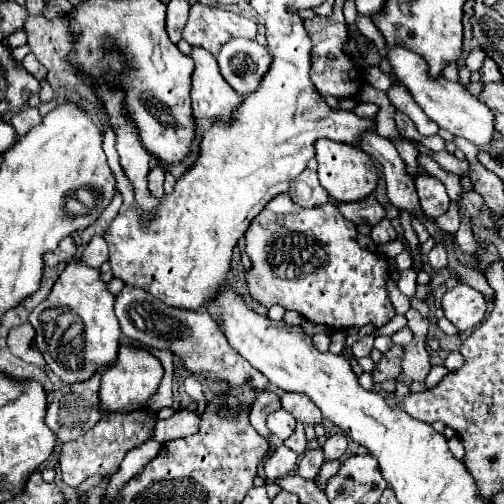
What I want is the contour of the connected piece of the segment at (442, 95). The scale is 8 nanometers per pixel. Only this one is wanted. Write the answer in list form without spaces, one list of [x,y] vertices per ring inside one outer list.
[[[389,46],[387,48],[387,60],[389,60],[391,72],[395,74],[395,78],[409,88],[415,102],[423,108],[423,112],[433,122],[439,124],[439,128],[445,128],[453,136],[461,136],[479,148],[483,148],[485,144],[489,144],[493,140],[493,130],[495,130],[493,114],[489,112],[489,108],[483,102],[479,102],[473,94],[469,94],[461,86],[461,82],[449,82],[443,76],[431,78],[429,64],[425,62],[425,58],[421,58],[419,54],[411,52],[403,46]]]

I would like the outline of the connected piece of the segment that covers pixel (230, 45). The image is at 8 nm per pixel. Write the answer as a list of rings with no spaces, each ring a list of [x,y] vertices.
[[[233,38],[219,50],[217,64],[229,86],[237,94],[247,96],[269,70],[271,54],[255,40]]]

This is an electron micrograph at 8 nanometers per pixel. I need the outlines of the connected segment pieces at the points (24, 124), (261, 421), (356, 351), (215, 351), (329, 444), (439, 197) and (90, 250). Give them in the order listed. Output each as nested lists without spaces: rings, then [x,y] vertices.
[[[23,108],[21,112],[17,112],[13,118],[11,118],[11,124],[13,124],[13,128],[17,130],[17,134],[19,136],[25,136],[33,126],[37,126],[37,124],[41,124],[41,114],[39,114],[39,110],[37,108]]]
[[[265,390],[265,392],[259,394],[259,398],[255,400],[255,404],[253,404],[253,408],[251,408],[251,414],[249,414],[251,426],[253,426],[257,432],[261,432],[261,436],[263,436],[263,438],[267,440],[267,444],[269,444],[267,458],[271,458],[271,454],[275,452],[275,446],[273,446],[273,442],[269,440],[271,432],[269,432],[269,428],[265,426],[265,418],[267,418],[267,414],[271,414],[273,410],[279,410],[279,408],[281,408],[279,396],[277,396],[275,392],[271,392],[271,390]]]
[[[365,336],[365,338],[357,340],[357,342],[351,346],[353,356],[355,356],[355,358],[369,356],[369,352],[371,352],[371,348],[373,348],[373,340],[375,340],[375,336]]]
[[[125,284],[123,290],[117,294],[115,314],[119,318],[123,334],[127,338],[139,340],[145,346],[153,346],[159,350],[163,350],[163,348],[173,350],[185,362],[185,368],[191,372],[203,374],[207,378],[219,378],[233,386],[241,386],[247,380],[257,390],[263,390],[267,386],[265,376],[261,376],[261,372],[257,372],[257,368],[253,368],[241,354],[237,354],[229,346],[229,342],[225,340],[225,334],[217,328],[215,320],[209,316],[207,310],[189,312],[189,310],[171,308],[171,306],[163,304],[161,300],[153,298],[143,288]]]
[[[337,432],[333,436],[327,438],[325,446],[323,446],[323,454],[325,454],[325,460],[335,460],[335,458],[341,458],[343,452],[347,450],[347,438],[343,432]]]
[[[419,176],[415,180],[415,186],[417,186],[417,194],[419,194],[419,204],[421,204],[423,212],[429,218],[437,218],[437,216],[447,212],[449,196],[447,196],[443,184],[437,178],[433,178],[433,176]]]
[[[95,236],[87,248],[83,250],[83,256],[81,256],[81,262],[85,266],[91,266],[91,268],[101,268],[101,264],[109,258],[109,248],[107,248],[107,242],[103,236]]]

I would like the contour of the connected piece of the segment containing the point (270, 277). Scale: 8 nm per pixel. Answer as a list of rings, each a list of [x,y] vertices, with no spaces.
[[[289,194],[275,196],[265,210],[261,210],[249,224],[245,232],[245,252],[251,258],[251,270],[245,274],[247,290],[265,308],[275,304],[297,310],[305,320],[313,324],[323,324],[331,330],[347,330],[351,326],[375,324],[381,328],[387,324],[395,310],[389,302],[385,280],[387,280],[387,260],[375,252],[361,248],[357,242],[349,242],[349,220],[345,220],[337,204],[327,202],[317,208],[301,208]]]

